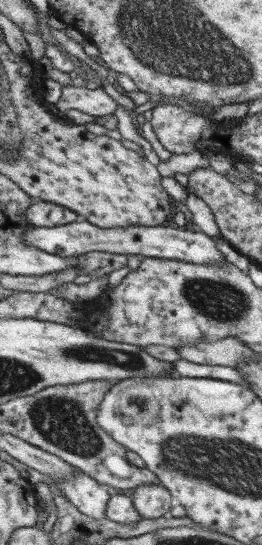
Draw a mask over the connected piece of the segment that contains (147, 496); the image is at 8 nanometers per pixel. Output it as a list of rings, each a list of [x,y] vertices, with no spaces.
[[[139,484],[133,489],[130,499],[142,519],[158,518],[173,505],[170,494],[160,484]]]

